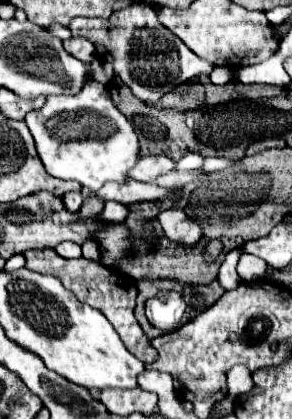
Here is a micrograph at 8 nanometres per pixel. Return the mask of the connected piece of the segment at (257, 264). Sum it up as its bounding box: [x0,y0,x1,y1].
[238,254,266,282]

